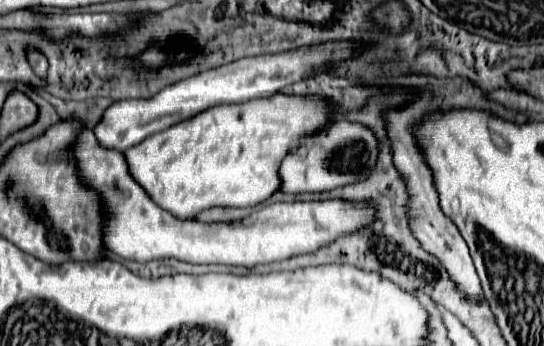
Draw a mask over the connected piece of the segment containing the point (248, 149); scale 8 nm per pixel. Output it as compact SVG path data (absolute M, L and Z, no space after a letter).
M275 94L273 98L259 98L241 104L221 104L193 118L187 118L163 132L145 138L141 144L125 152L131 176L151 194L151 198L177 218L193 218L197 212L225 206L247 208L271 198L281 188L279 166L283 158L297 146L301 138L319 134L331 124L333 100L323 96L287 96Z

